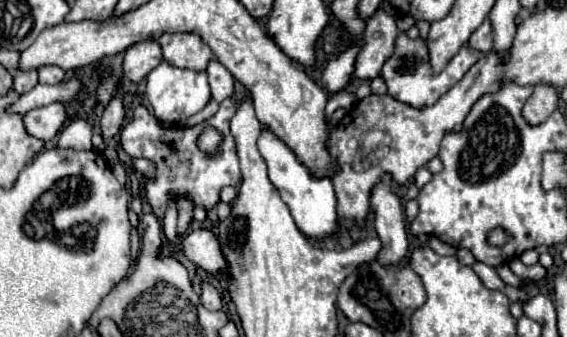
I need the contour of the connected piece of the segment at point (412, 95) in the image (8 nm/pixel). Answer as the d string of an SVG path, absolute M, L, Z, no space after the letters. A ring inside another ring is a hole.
M405 33L397 35L395 41L395 51L393 55L385 61L383 69L381 69L381 77L387 85L387 95L391 95L393 99L407 103L411 107L431 107L437 103L437 99L441 95L445 95L467 71L471 65L477 63L477 59L481 57L479 51L471 49L471 47L461 47L461 51L447 63L447 67L443 69L443 73L433 75L431 73L431 63L429 63L429 47L427 47L427 39L417 37L417 39L409 39Z

